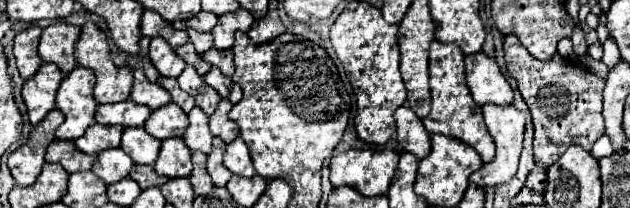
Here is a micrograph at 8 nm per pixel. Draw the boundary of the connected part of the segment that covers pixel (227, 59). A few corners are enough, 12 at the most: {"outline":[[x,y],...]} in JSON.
{"outline":[[211,48],[201,58],[233,76],[233,52]]}

